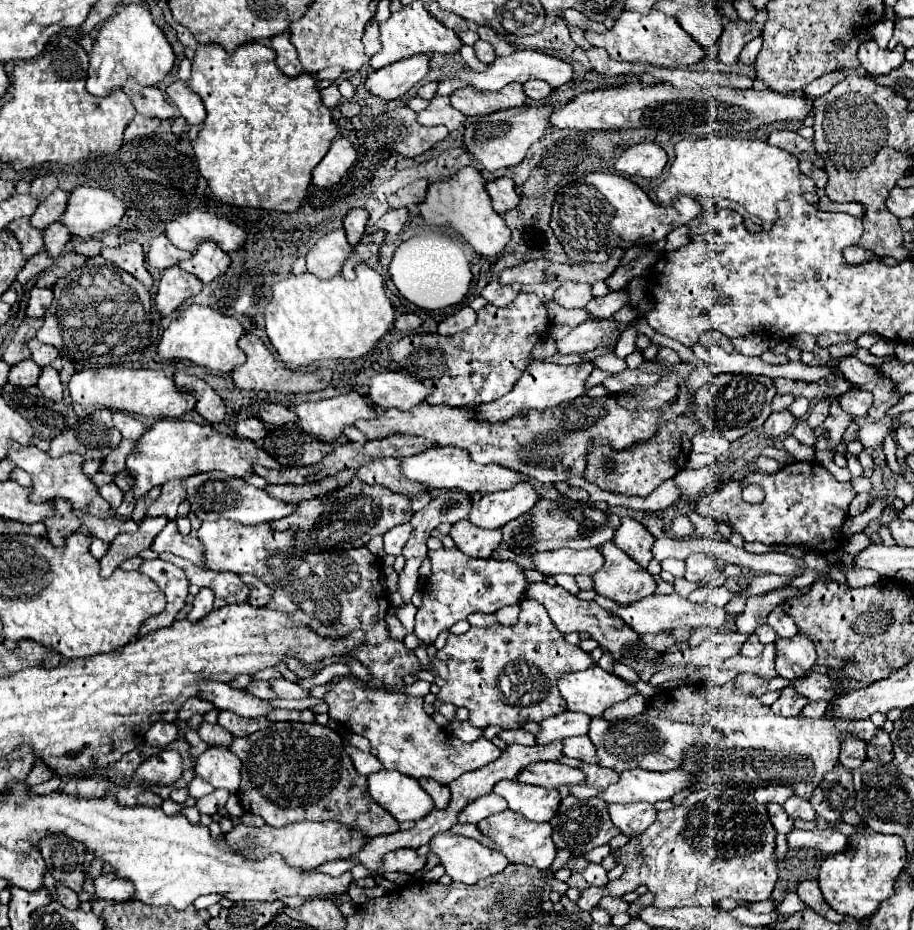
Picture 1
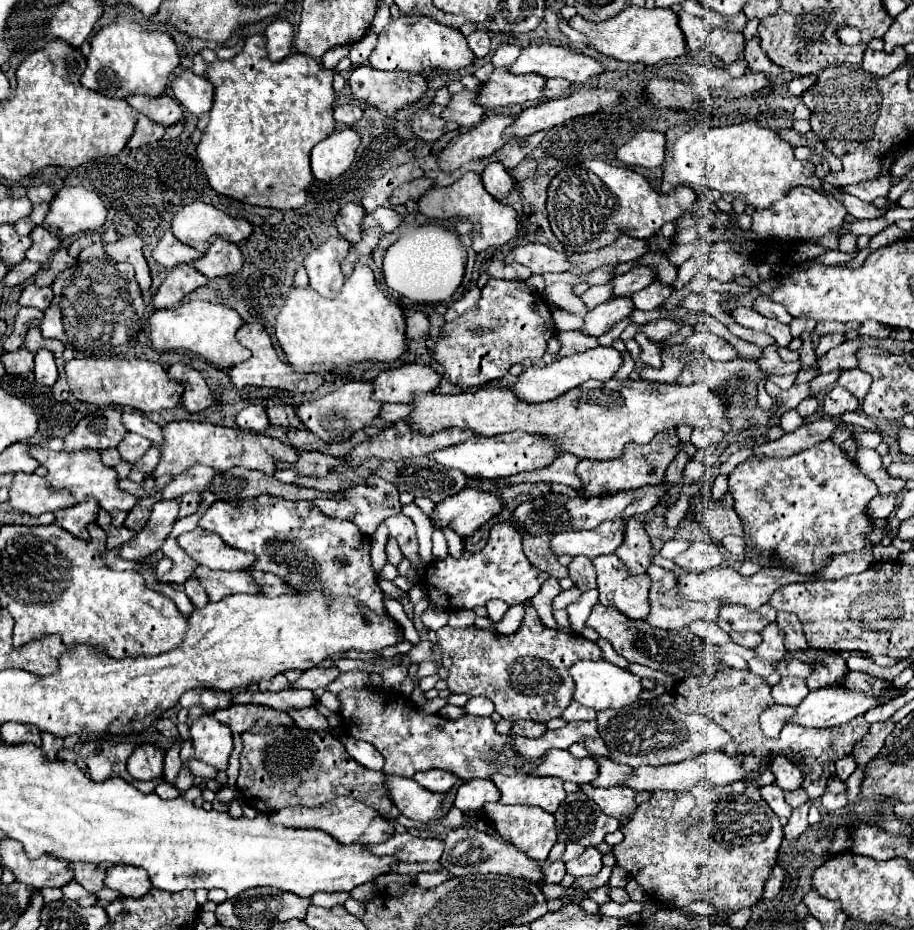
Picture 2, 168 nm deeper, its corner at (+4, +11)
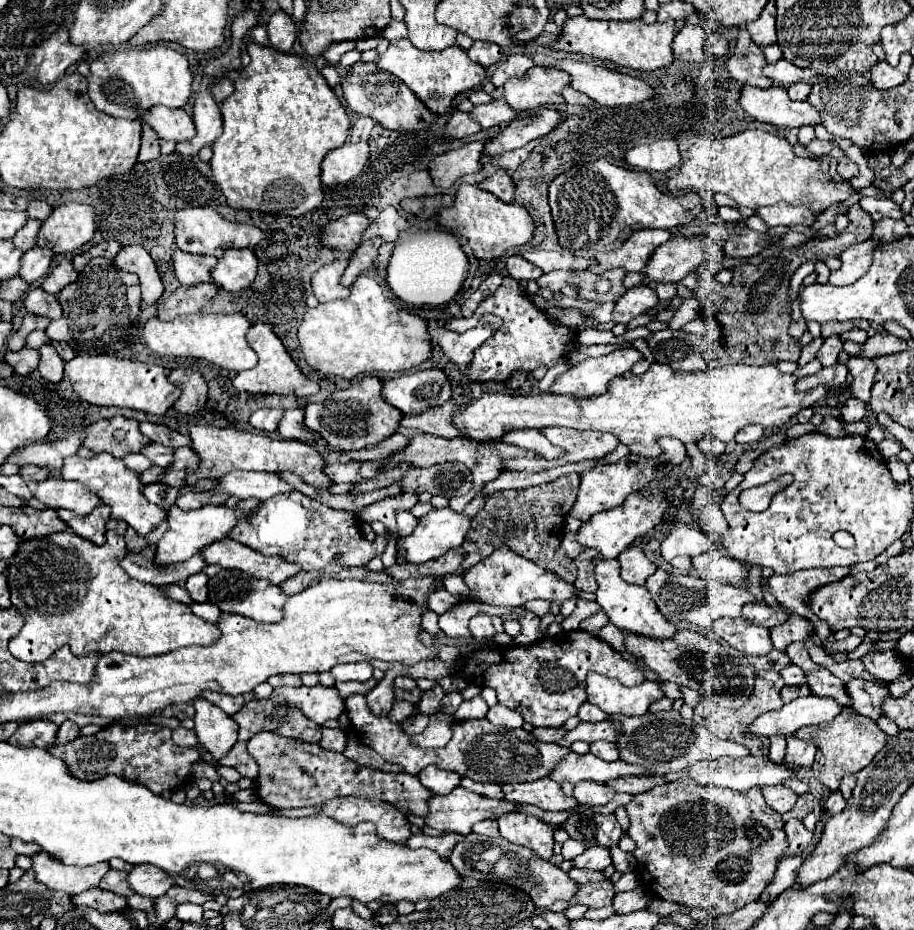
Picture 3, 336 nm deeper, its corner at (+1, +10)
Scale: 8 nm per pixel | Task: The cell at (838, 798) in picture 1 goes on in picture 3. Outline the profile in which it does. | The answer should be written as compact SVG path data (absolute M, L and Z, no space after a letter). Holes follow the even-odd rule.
M833 792L833 794L827 798L825 808L827 808L831 814L839 814L839 812L845 808L845 798L843 798L839 792Z

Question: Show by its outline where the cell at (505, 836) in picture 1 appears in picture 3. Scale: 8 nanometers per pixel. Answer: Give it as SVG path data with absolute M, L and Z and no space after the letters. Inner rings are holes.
M519 812L501 814L497 818L499 832L505 840L531 848L539 858L549 860L553 856L553 834L555 828L535 816L525 816Z

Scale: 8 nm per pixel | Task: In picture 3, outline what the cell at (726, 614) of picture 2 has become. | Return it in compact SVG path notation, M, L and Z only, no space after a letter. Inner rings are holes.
M751 602L743 606L741 616L747 618L749 622L755 622L755 626L767 626L767 628L775 628L787 620L787 614L767 606L765 602Z

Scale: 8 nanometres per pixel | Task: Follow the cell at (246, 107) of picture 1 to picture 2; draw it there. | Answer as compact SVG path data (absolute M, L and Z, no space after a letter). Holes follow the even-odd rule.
M252 35L246 39L242 53L234 59L210 63L206 77L210 77L216 91L208 127L198 143L198 159L202 161L212 189L230 199L258 207L302 207L306 203L308 185L312 183L310 151L316 143L334 133L332 73L316 59L302 53L292 53L286 59L272 63L266 55L266 39L262 35Z

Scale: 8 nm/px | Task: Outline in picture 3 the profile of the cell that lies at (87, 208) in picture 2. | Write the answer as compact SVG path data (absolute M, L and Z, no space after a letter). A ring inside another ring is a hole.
M65 202L41 224L37 246L47 246L55 254L73 252L95 234L95 208L79 202Z

